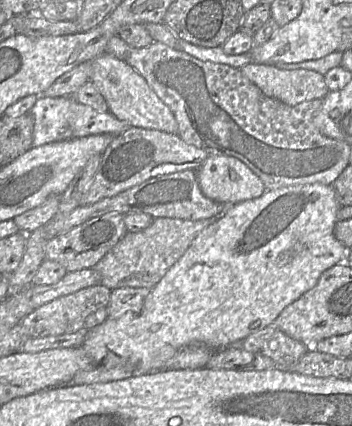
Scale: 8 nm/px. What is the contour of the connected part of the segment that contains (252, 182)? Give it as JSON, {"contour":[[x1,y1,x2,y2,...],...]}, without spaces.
{"contour":[[209,155,196,171,202,194,222,206,257,198,266,191,261,179,234,157]]}

